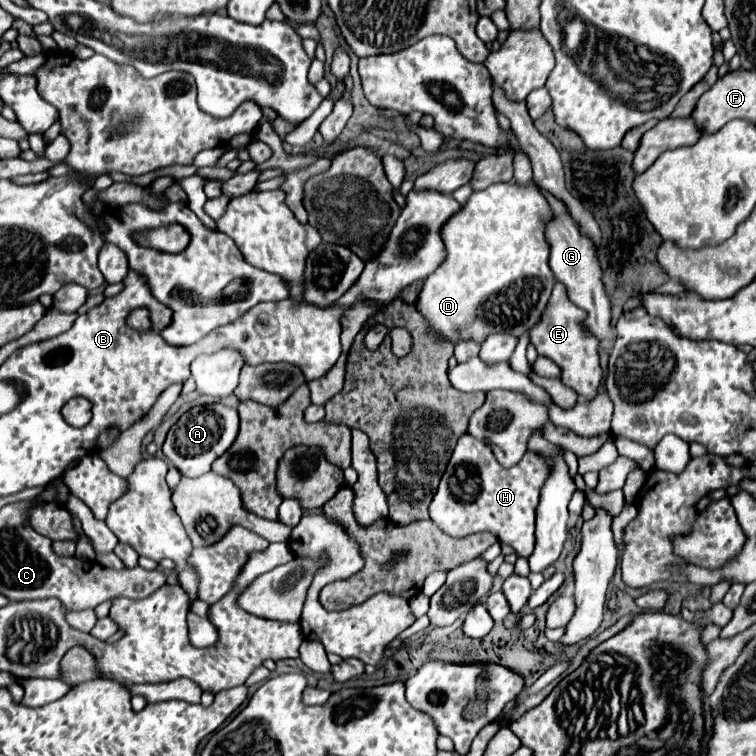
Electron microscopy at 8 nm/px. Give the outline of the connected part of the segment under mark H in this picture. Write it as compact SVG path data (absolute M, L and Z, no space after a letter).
M462 435L430 501L430 519L452 537L488 531L498 543L510 545L520 557L530 557L536 543L534 511L546 477L548 467L540 455L528 451L520 465L506 469L496 461L488 445L476 441L472 435Z

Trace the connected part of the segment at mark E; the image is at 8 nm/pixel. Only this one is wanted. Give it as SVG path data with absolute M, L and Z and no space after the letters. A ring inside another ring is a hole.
M556 283L540 323L530 331L530 341L534 343L538 355L552 359L562 369L560 379L568 387L586 399L594 399L602 381L602 369L598 363L598 339L586 329L584 317L584 309L572 305L572 301L568 301L568 293L564 293L564 285Z

